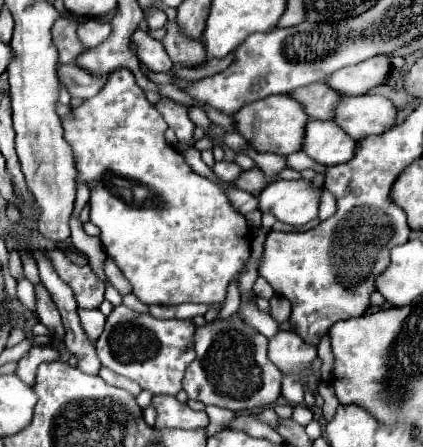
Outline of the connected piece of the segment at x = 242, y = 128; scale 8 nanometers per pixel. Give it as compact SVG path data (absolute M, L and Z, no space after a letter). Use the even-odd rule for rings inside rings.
M270 95L264 99L258 99L250 105L244 105L238 113L232 115L236 131L260 153L278 153L278 155L290 155L300 151L304 127L308 121L308 115L304 113L302 105L286 95Z

